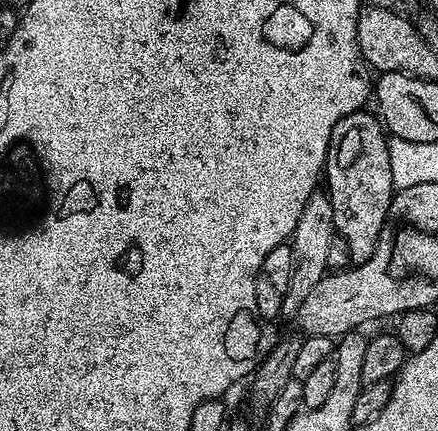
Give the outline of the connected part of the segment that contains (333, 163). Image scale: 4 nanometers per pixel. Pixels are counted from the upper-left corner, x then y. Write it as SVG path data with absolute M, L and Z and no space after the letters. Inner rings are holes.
M367 109L354 111L337 121L325 164L325 194L333 205L335 230L345 245L349 245L351 261L355 265L373 257L373 249L377 249L377 241L387 224L387 214L396 194L393 169L389 169L388 136L383 123L369 112Z

